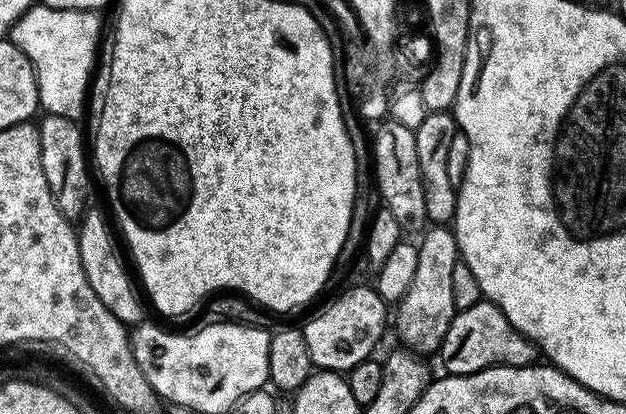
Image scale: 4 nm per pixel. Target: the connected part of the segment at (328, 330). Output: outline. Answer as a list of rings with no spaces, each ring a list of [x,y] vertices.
[[[354,286],[344,291],[335,302],[328,303],[315,318],[308,319],[301,332],[315,367],[318,370],[348,372],[371,357],[386,330],[386,308],[387,303],[374,288]]]

